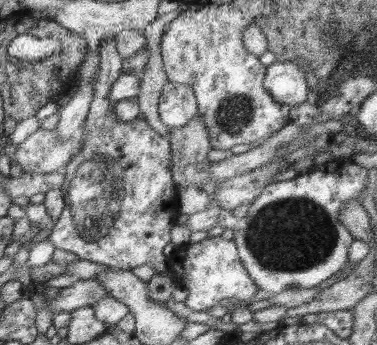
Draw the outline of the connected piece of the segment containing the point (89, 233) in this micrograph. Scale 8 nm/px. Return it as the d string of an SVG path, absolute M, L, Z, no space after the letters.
M107 36L107 38L99 44L100 60L99 72L97 72L98 78L95 80L93 101L91 101L91 105L89 105L89 113L87 113L87 117L85 119L85 129L87 130L87 135L85 135L85 139L83 139L83 143L81 143L82 151L76 157L73 157L73 160L65 167L65 170L62 170L62 172L65 173L65 181L63 181L60 190L65 197L65 207L63 207L63 211L59 216L59 219L54 222L54 227L51 230L51 234L48 239L55 247L59 249L71 251L71 253L75 253L75 255L81 259L97 262L98 264L106 265L106 267L109 268L117 268L118 270L132 270L135 269L135 267L141 267L141 265L145 265L145 263L147 263L147 265L153 265L157 271L157 274L159 274L161 271L168 269L166 256L163 254L163 249L165 249L165 245L171 241L170 231L171 228L176 225L176 218L180 214L180 205L177 202L178 189L176 188L172 178L172 169L169 167L169 165L172 164L172 154L170 149L171 145L167 137L163 137L149 125L143 113L139 113L139 115L137 115L133 121L129 121L129 123L121 123L121 121L117 119L114 109L114 102L108 97L109 91L111 91L111 85L119 77L119 73L121 73L122 70L121 54L119 54L119 50L117 50L115 39L116 36Z

